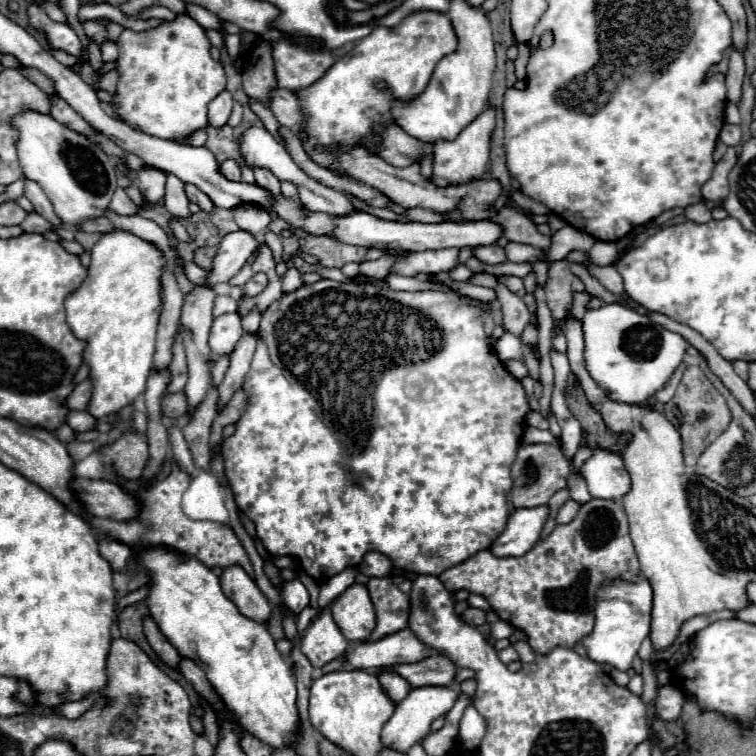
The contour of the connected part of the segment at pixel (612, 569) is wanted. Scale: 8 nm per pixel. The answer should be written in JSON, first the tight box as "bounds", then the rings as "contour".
{"bounds":[438,498,638,652],"contour":[[[592,498],[570,524],[558,524],[550,536],[538,540],[520,558],[498,558],[488,550],[478,552],[466,562],[444,570],[438,578],[452,590],[480,594],[496,614],[528,634],[534,652],[548,652],[554,646],[572,648],[594,626],[596,590],[604,580],[638,580],[638,558],[628,534],[624,506],[614,500]]]}

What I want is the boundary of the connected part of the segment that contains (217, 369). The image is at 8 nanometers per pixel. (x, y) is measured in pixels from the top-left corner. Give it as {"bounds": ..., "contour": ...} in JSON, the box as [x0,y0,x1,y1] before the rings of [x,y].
{"bounds":[212,356,230,386],"contour":[[[218,356],[216,364],[212,366],[212,386],[218,386],[222,382],[224,372],[228,370],[228,362],[230,362],[228,356]]]}

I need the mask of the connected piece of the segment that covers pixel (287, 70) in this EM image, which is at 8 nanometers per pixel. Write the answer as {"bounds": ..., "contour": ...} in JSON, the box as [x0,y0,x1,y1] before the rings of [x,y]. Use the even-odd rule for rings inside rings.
{"bounds":[270,42,334,90],"contour":[[[270,42],[274,46],[274,72],[280,88],[298,90],[316,82],[334,62],[330,52],[306,52],[288,42]]]}

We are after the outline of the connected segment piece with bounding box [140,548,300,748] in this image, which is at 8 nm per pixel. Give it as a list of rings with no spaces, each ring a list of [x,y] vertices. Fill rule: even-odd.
[[[150,548],[140,554],[140,560],[152,576],[152,588],[146,602],[162,634],[176,646],[176,650],[184,658],[190,658],[198,662],[198,666],[202,666],[214,690],[218,692],[218,696],[226,702],[230,710],[236,712],[240,724],[246,726],[250,734],[254,734],[258,740],[274,748],[280,748],[286,742],[292,742],[296,736],[298,718],[300,718],[296,708],[296,684],[294,684],[290,666],[286,664],[282,654],[276,650],[276,644],[268,628],[240,614],[234,602],[230,602],[224,596],[218,576],[196,558],[184,558],[178,552],[172,552],[170,548]]]

